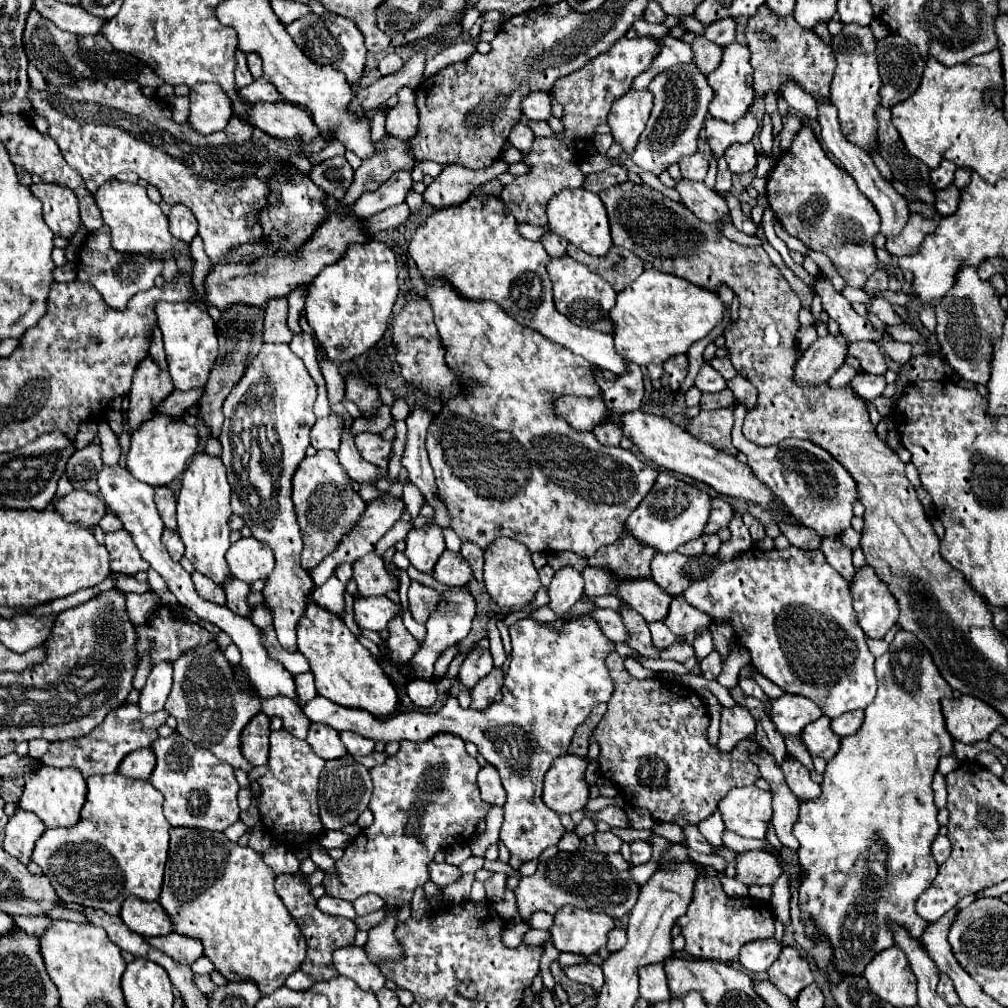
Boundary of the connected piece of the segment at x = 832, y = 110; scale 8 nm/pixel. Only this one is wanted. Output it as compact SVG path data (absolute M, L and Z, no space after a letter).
M818 101L818 123L820 123L820 127L822 127L822 133L820 133L820 135L822 135L822 141L824 141L824 145L828 147L828 151L832 151L832 155L844 165L844 171L854 177L858 189L860 189L860 191L874 203L874 207L878 209L880 219L882 219L882 227L880 227L882 235L886 235L886 237L898 235L900 229L904 227L904 223L908 221L908 215L910 215L908 201L906 201L900 193L894 191L894 187L892 187L890 181L886 181L886 179L878 173L872 157L870 157L866 151L862 151L860 147L856 147L856 145L852 145L848 139L844 139L844 135L842 135L842 131L840 131L840 125L838 125L836 107L832 107L832 103L828 103L828 101Z

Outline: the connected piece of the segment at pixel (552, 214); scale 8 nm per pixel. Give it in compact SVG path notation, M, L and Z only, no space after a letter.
M572 189L572 191L560 191L556 193L546 207L548 215L548 229L554 231L556 235L568 239L572 245L580 247L582 251L602 257L608 253L612 247L612 237L610 237L610 227L608 227L608 217L606 209L602 207L602 201L596 193L586 191L586 189Z

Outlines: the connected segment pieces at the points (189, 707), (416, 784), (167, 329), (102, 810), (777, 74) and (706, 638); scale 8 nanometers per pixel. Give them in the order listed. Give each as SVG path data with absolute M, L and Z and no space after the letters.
M216 643L186 651L174 663L174 685L164 711L176 717L176 733L184 739L212 751L218 759L230 763L232 767L240 767L246 773L252 769L240 753L240 731L260 711L260 699L252 689L240 691L236 687L232 667Z
M434 735L432 739L422 743L400 743L396 755L370 769L374 783L370 799L374 823L362 831L364 845L348 845L344 849L344 857L334 863L336 875L324 873L322 885L326 895L352 903L362 895L374 893L384 899L386 905L402 907L404 903L408 903L414 889L428 881L428 863L434 859L434 853L456 843L470 843L476 833L478 819L486 817L490 805L480 799L480 789L476 783L478 771L478 761L466 753L464 741L456 735Z
M162 301L156 305L156 315L158 315L158 327L164 335L166 361L168 361L168 371L170 371L174 389L188 391L188 389L204 387L208 381L210 369L220 353L216 325L212 317L192 301L184 301L184 303Z
M120 773L90 777L86 783L88 795L80 821L70 829L46 829L36 843L32 861L42 867L58 897L66 903L78 903L94 909L104 909L108 915L118 915L120 905L128 895L140 897L144 901L156 901L162 887L170 829L170 823L162 813L162 793L156 791L150 781L128 779Z
M766 5L760 7L758 15L748 21L746 27L748 49L752 53L752 67L754 67L754 91L758 95L766 95L774 91L780 95L780 83L786 77L794 77L808 93L816 99L826 99L826 87L834 75L834 55L830 47L814 33L796 23L794 17L778 17Z
M706 629L706 631L698 633L698 635L696 635L696 639L694 639L694 645L692 645L692 647L694 647L694 651L696 651L696 657L706 657L706 655L714 649L710 629Z

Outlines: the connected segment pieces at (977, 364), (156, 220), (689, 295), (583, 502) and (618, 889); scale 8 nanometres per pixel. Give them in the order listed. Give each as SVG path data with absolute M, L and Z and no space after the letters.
M964 267L956 275L952 291L936 305L936 335L940 351L950 363L950 367L966 381L986 385L990 379L990 361L992 361L992 339L1002 335L1006 311L1000 307L996 291L988 281L980 281L976 269Z
M108 181L98 187L94 201L100 209L104 225L110 227L110 239L112 247L116 251L130 251L130 253L156 253L162 257L162 253L172 253L172 249L178 249L186 255L190 255L190 245L174 239L168 231L168 219L162 213L160 205L152 203L146 195L146 189L138 183L122 183L122 181Z
M646 269L630 287L626 287L624 291L620 291L616 295L616 305L612 307L608 317L612 319L612 325L614 325L612 337L614 337L616 351L626 361L644 367L648 363L662 365L668 357L678 355L678 353L686 353L688 347L694 341L704 339L722 321L724 311L726 311L726 307L724 307L724 303L720 301L720 297L716 293L694 287L692 283L688 283L688 281L684 281L680 277L660 273L658 269Z
M444 281L430 283L430 287L428 287L428 301L430 301L432 311L434 311L434 321L436 321L442 345L446 349L446 363L450 365L452 373L458 377L460 393L456 393L452 399L446 399L442 403L440 413L432 419L432 423L428 427L426 451L428 451L430 465L432 465L434 475L436 475L436 487L438 487L440 501L446 503L450 519L452 519L450 527L460 537L460 541L462 543L470 541L470 543L478 545L480 549L486 549L498 537L510 537L510 539L516 539L522 545L526 545L528 551L550 553L550 551L570 549L570 551L574 551L576 555L580 555L584 559L592 557L598 551L598 547L612 545L622 535L622 527L624 527L624 521L628 519L628 515L640 505L644 495L656 483L658 471L654 467L650 467L648 463L640 461L632 451L626 451L622 447L604 447L602 443L598 443L598 439L594 437L592 431L576 431L574 427L568 425L568 421L564 417L556 417L554 415L552 401L562 397L562 395L600 397L600 387L596 385L596 379L594 379L594 365L588 363L586 359L580 359L580 357L572 355L572 351L568 351L566 347L560 347L560 345L544 339L536 331L520 327L520 323L516 323L510 315L506 315L500 307L496 307L496 303L492 303L492 301L468 301L468 299L460 297Z
M582 843L580 849L572 853L558 851L554 857L542 861L534 875L522 877L516 889L516 903L524 919L534 911L546 911L550 915L556 915L556 911L560 911L560 907L564 905L606 913L612 919L620 919L632 911L638 893L640 885L630 877L630 871L614 869L602 851Z

